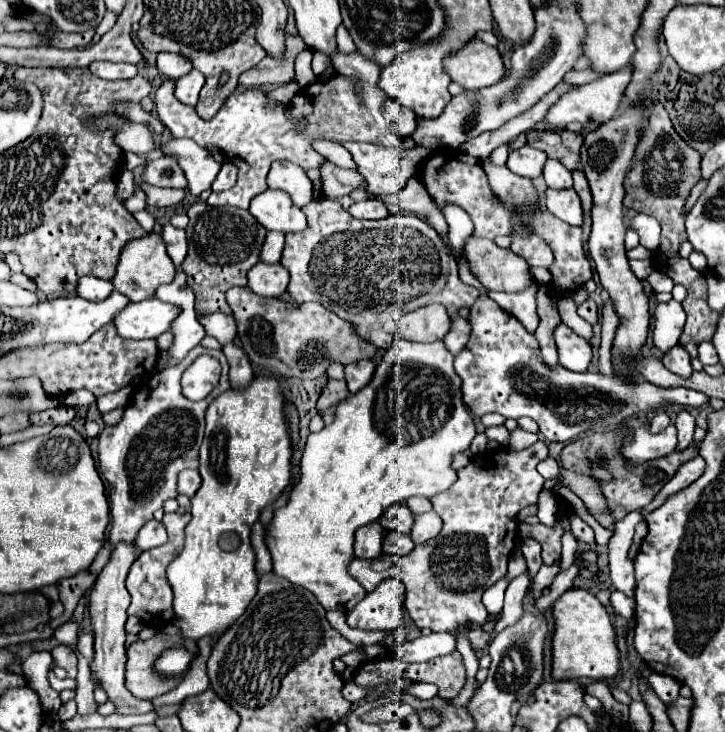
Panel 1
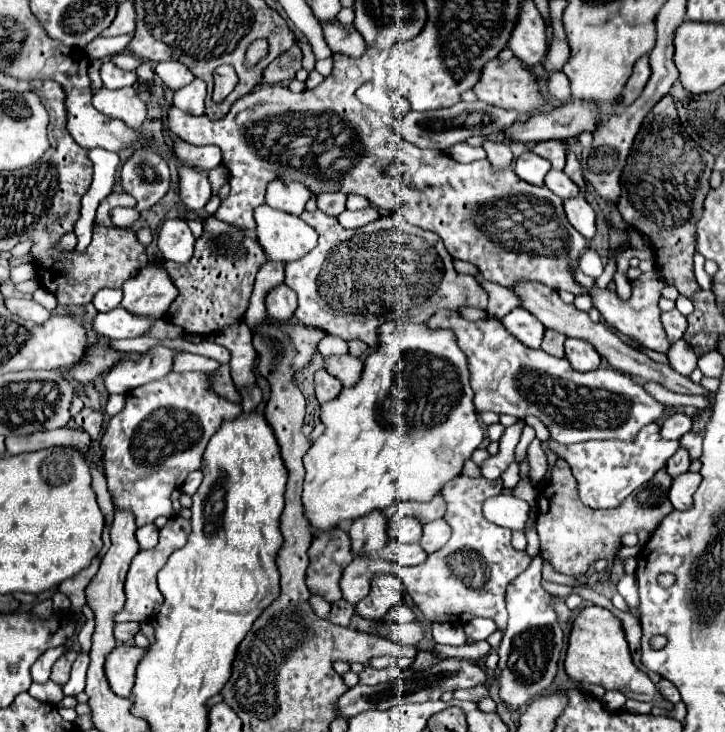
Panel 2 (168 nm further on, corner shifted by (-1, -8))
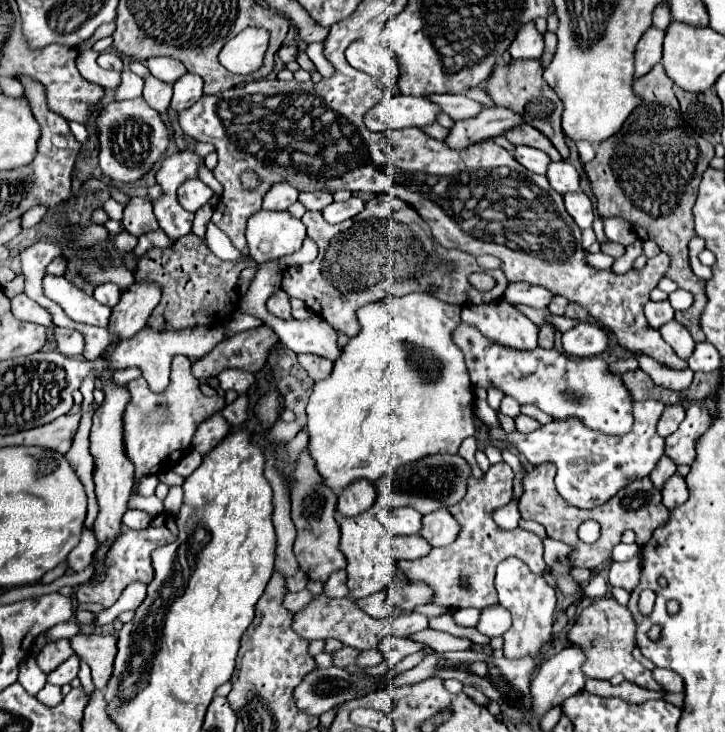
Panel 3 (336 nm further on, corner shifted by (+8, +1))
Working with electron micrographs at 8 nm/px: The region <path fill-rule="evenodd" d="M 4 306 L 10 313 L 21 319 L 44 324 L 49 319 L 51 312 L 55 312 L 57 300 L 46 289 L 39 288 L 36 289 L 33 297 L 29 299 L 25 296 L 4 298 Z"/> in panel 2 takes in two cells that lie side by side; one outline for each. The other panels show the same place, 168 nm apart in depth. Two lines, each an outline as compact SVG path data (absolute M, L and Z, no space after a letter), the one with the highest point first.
M36 289L33 294L33 298L36 303L40 303L40 305L44 306L44 308L48 309L48 311L55 312L57 300L55 300L54 295L51 295L50 292L46 291L46 289Z
M33 297L4 298L4 306L13 315L37 324L44 324L51 315L51 311L45 309L40 303L36 303Z

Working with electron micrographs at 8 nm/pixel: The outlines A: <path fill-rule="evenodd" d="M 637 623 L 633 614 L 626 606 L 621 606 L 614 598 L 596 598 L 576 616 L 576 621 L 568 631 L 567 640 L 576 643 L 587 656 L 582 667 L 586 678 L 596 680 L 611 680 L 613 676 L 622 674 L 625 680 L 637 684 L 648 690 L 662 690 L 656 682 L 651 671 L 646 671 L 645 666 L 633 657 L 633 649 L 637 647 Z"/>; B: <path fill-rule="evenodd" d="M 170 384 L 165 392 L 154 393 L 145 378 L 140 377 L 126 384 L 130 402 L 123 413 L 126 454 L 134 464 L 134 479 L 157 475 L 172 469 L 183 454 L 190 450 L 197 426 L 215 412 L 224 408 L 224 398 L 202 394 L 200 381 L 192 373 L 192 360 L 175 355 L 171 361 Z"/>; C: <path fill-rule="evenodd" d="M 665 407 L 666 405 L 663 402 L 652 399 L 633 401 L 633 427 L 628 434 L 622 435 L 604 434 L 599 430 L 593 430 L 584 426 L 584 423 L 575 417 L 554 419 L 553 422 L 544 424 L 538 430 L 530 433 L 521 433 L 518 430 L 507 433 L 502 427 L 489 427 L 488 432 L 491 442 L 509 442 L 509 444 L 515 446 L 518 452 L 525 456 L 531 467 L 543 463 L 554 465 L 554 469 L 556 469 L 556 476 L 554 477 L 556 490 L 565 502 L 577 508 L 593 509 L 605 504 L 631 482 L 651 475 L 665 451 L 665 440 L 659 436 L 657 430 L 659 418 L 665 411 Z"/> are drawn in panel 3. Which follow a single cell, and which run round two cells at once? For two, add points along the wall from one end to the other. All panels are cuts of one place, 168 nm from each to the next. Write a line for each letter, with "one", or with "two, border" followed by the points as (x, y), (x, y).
A: one
B: one
C: one

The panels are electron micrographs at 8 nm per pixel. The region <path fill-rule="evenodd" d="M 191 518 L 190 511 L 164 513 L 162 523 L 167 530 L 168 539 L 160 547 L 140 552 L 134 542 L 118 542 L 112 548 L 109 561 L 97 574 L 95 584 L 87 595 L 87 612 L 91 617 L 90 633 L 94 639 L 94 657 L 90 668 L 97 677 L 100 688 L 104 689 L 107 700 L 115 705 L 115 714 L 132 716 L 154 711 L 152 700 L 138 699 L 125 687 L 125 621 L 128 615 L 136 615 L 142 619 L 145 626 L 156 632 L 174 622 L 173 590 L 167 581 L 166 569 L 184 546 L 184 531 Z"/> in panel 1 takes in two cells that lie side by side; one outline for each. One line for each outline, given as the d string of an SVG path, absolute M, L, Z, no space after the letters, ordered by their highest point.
M190 511L164 513L162 523L167 530L168 536L165 544L139 552L139 556L135 559L130 567L129 574L127 574L126 586L131 595L127 614L141 618L145 626L152 628L156 632L161 631L163 627L175 620L172 607L173 590L171 590L167 581L166 569L169 563L179 555L184 546L184 531L191 518Z
M118 542L112 548L109 561L97 574L95 584L87 595L89 600L87 612L91 617L90 633L93 634L94 639L94 657L90 662L91 672L97 677L100 688L104 689L107 700L115 705L115 714L122 716L142 715L154 711L152 700L138 699L125 687L125 661L127 659L125 621L128 619L127 609L131 601L126 578L139 552L134 542Z

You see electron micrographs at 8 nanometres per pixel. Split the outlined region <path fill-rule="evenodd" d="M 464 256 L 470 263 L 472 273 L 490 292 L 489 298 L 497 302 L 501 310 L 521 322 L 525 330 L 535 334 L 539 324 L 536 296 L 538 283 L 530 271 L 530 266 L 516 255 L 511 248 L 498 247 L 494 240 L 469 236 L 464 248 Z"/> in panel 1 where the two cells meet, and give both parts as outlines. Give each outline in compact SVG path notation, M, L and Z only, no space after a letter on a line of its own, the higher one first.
M469 236L464 248L464 256L470 263L472 273L489 292L519 293L529 287L538 286L525 259L513 253L511 248L498 247L494 240Z
M538 286L529 287L519 293L491 291L488 296L497 302L501 310L520 321L526 331L535 334L540 321L536 305L537 290Z

